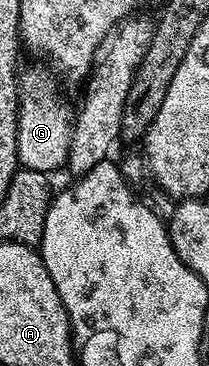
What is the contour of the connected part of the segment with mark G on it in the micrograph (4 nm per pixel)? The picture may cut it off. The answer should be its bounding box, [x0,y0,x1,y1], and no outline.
[18,68,74,175]

